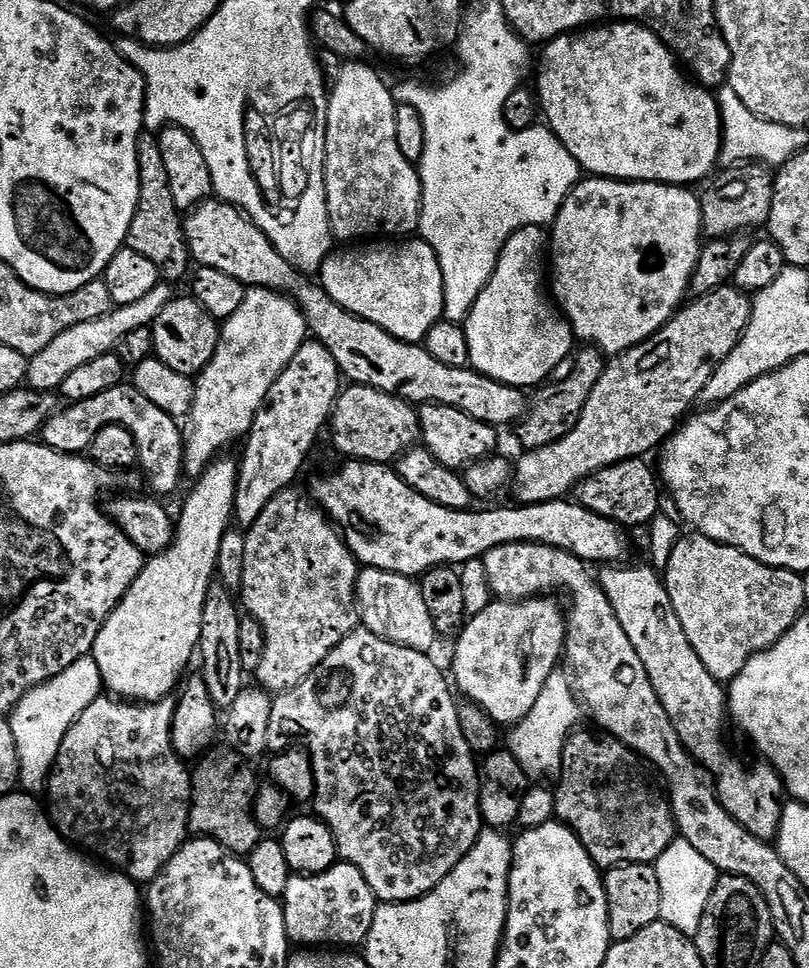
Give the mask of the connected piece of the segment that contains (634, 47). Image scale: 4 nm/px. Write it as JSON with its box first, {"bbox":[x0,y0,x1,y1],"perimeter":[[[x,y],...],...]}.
{"bbox":[534,22,724,186],"perimeter":[[[608,22],[603,26],[592,26],[572,35],[557,36],[555,40],[545,43],[542,51],[544,53],[541,56],[539,53],[538,56],[540,73],[536,76],[534,88],[538,93],[538,103],[542,109],[543,119],[545,121],[548,119],[546,121],[547,127],[561,140],[562,146],[573,155],[573,158],[577,160],[585,173],[596,178],[607,178],[609,180],[696,186],[692,184],[698,183],[699,180],[705,179],[704,181],[707,181],[717,171],[716,164],[721,163],[720,143],[724,137],[724,123],[720,120],[719,99],[709,89],[693,82],[685,75],[672,51],[660,41],[659,36],[652,33],[651,28],[645,28],[642,24],[631,22]]]}

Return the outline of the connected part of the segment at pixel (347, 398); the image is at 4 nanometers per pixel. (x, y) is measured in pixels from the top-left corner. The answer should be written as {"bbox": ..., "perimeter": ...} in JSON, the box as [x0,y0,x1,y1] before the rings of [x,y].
{"bbox":[330,384,421,465],"perimeter":[[[352,384],[341,391],[330,417],[330,432],[331,428],[332,444],[341,452],[341,457],[349,460],[364,460],[368,464],[391,465],[399,460],[405,452],[421,443],[420,414],[413,405],[400,396],[391,396],[382,390],[361,384]]]}

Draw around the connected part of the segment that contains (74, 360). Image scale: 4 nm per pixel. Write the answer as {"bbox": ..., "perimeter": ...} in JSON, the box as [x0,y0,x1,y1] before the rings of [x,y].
{"bbox":[27,282,173,393],"perimeter":[[[162,282],[154,286],[154,290],[150,290],[150,294],[144,295],[139,302],[130,302],[130,306],[113,307],[102,318],[94,318],[94,322],[82,322],[78,326],[72,326],[70,330],[64,330],[58,338],[54,338],[54,342],[50,342],[50,346],[46,346],[46,350],[29,359],[27,387],[33,392],[55,393],[62,382],[66,382],[67,376],[78,370],[78,366],[91,362],[94,358],[102,358],[102,354],[107,352],[115,352],[124,335],[152,325],[173,298],[173,285]]]}

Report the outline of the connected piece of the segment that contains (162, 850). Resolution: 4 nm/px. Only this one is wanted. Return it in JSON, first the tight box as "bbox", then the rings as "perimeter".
{"bbox":[46,694,192,886],"perimeter":[[[108,694],[100,695],[82,710],[66,738],[62,738],[56,764],[48,778],[46,811],[60,835],[77,849],[93,857],[101,856],[96,858],[140,886],[151,882],[190,836],[188,815],[192,809],[192,772],[171,742],[176,703],[175,699],[169,698],[153,704],[137,704]]]}

